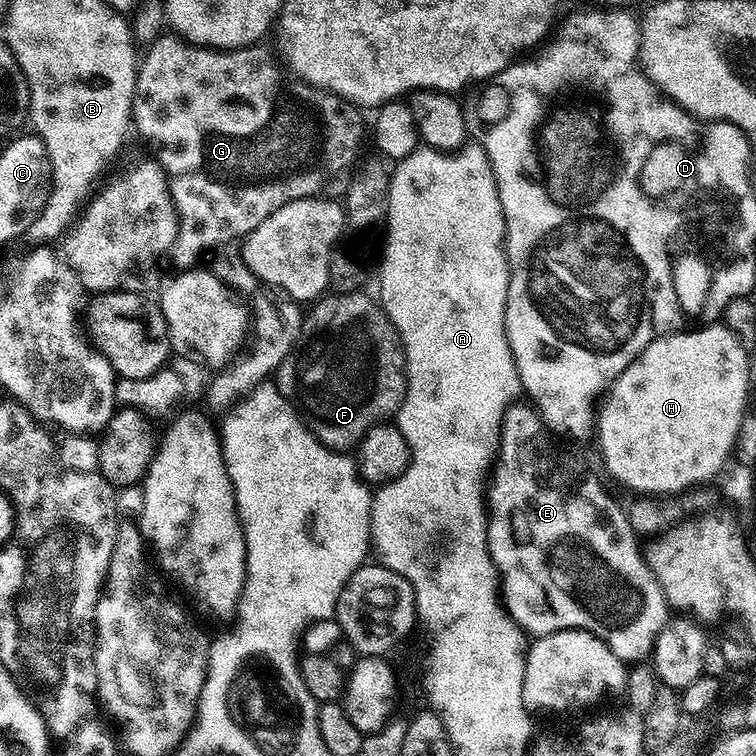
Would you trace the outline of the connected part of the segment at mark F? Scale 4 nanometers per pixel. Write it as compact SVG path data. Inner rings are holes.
M337 291L337 296L325 294L311 305L312 309L307 309L304 325L300 331L300 336L296 340L296 347L291 356L287 360L280 363L279 368L274 373L274 383L280 389L283 396L288 397L293 405L301 413L304 425L312 431L314 435L328 448L337 450L352 450L359 445L361 438L368 433L374 425L387 421L399 409L400 403L404 400L404 392L408 389L408 374L404 366L404 345L400 343L400 336L396 333L396 327L390 322L390 318L380 307L375 299L372 300L368 296L364 296L363 291L345 292Z

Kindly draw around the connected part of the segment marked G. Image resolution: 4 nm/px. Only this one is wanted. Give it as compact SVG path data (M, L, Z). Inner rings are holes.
M161 34L147 45L148 53L143 53L138 64L136 73L137 89L144 88L168 88L165 96L152 96L144 100L144 92L136 91L132 99L132 122L135 125L134 132L141 136L150 147L153 148L154 159L159 164L168 178L168 189L172 195L172 201L176 207L176 240L168 250L167 259L172 260L176 270L192 270L196 264L211 248L220 248L231 240L240 240L248 236L252 231L263 229L274 210L285 208L295 200L305 200L308 196L319 196L323 194L328 198L340 198L352 185L356 168L356 159L366 144L366 116L357 105L351 104L349 100L343 100L332 92L326 92L323 88L316 88L313 84L307 84L295 74L289 74L285 65L276 61L276 56L264 46L249 46L247 48L229 48L221 50L218 48L201 48L199 44L190 44L182 36L175 34Z

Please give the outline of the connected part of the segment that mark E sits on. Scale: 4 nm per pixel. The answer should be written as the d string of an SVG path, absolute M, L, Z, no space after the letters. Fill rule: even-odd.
M514 402L508 407L507 410L504 411L504 421L502 422L502 426L500 427L500 446L496 454L496 458L494 461L494 467L490 472L490 479L486 484L486 511L488 513L488 549L490 550L490 554L492 555L492 561L494 562L494 566L500 571L500 595L502 597L502 603L505 608L508 609L508 615L512 617L512 621L518 625L519 628L523 630L529 637L539 638L545 636L546 634L554 634L555 632L561 632L562 630L586 630L590 634L594 634L598 638L602 638L602 642L606 642L606 646L610 646L610 650L614 650L614 654L618 654L618 658L625 662L640 662L645 658L651 657L652 648L656 644L656 639L658 638L658 634L662 630L662 626L667 620L670 619L670 605L668 599L664 596L664 591L662 590L662 586L659 581L656 580L654 574L650 570L650 566L648 565L648 561L645 560L644 554L642 551L641 541L638 539L636 532L630 526L630 522L628 521L627 511L622 507L620 508L620 504L615 500L614 497L611 496L610 493L607 492L606 489L600 485L600 480L595 476L594 473L591 472L590 469L587 468L586 465L583 464L582 461L579 460L578 457L575 456L572 452L567 452L564 448L559 448L556 445L557 437L553 435L550 431L547 424L545 424L543 417L540 416L540 413L536 410L535 407L531 403L523 402L524 404L520 404L521 402Z

